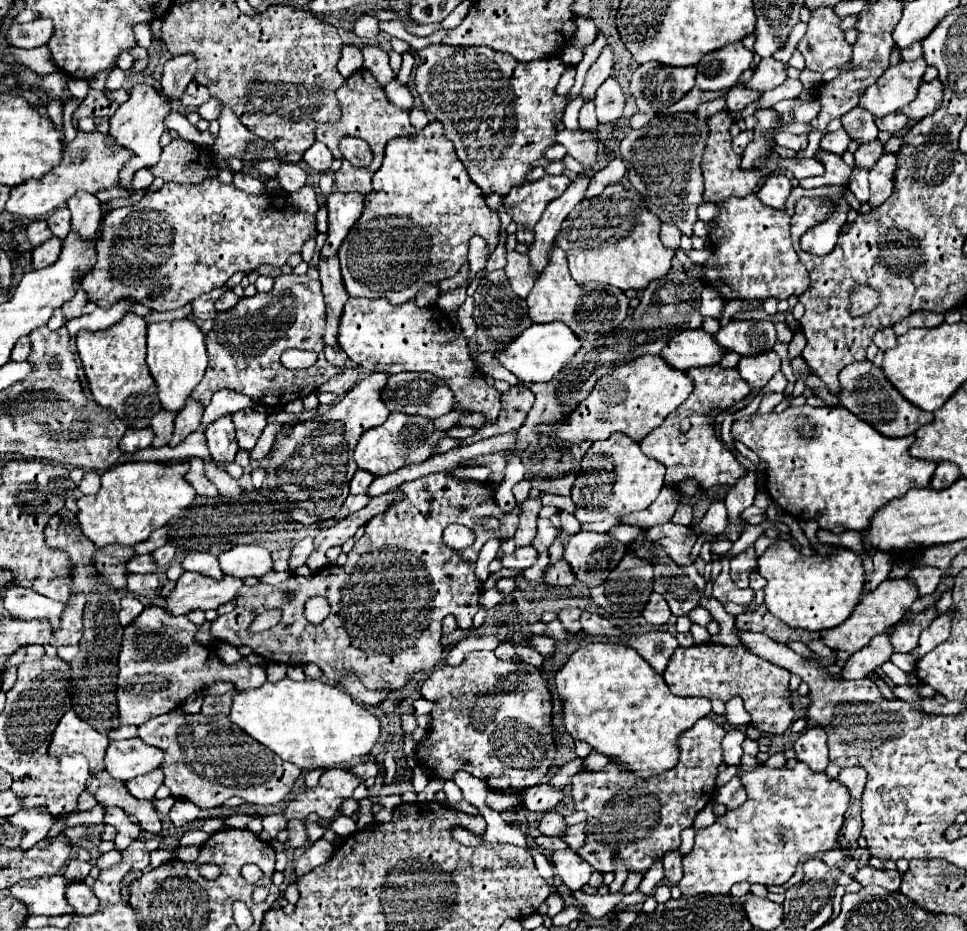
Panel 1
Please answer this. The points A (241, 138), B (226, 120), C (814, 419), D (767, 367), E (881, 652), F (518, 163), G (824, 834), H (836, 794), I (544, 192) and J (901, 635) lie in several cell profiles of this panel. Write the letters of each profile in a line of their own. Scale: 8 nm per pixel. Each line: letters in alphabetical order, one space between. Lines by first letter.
A B
C
D
E
F
G H
I
J

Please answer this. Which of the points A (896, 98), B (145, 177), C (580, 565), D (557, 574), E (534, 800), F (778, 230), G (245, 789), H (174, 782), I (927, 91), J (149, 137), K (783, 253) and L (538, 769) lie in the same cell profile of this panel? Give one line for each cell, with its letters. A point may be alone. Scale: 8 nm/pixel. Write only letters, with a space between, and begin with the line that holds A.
A
B
C
D
E
F K
G H
I
J
L

